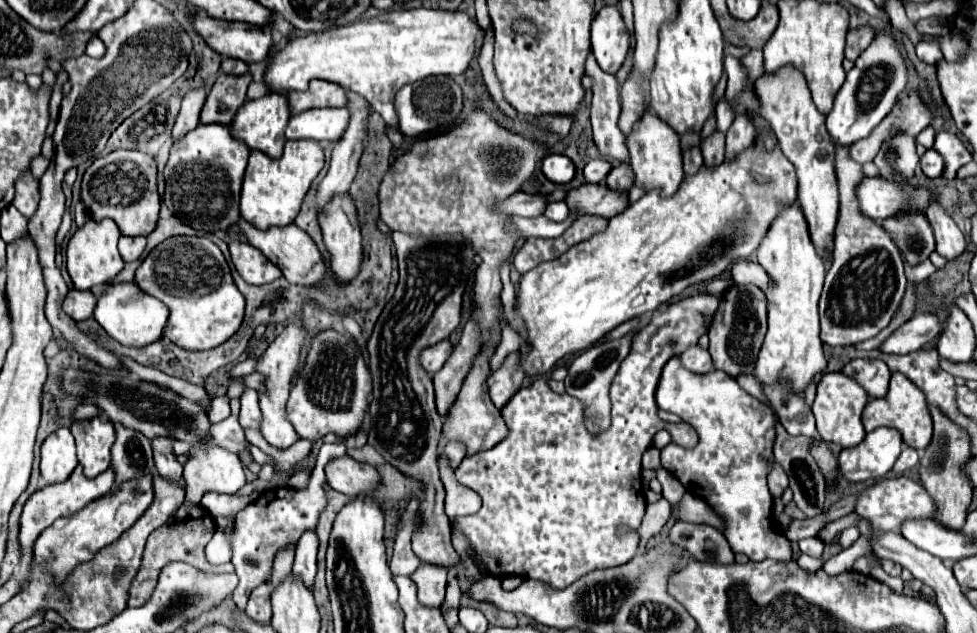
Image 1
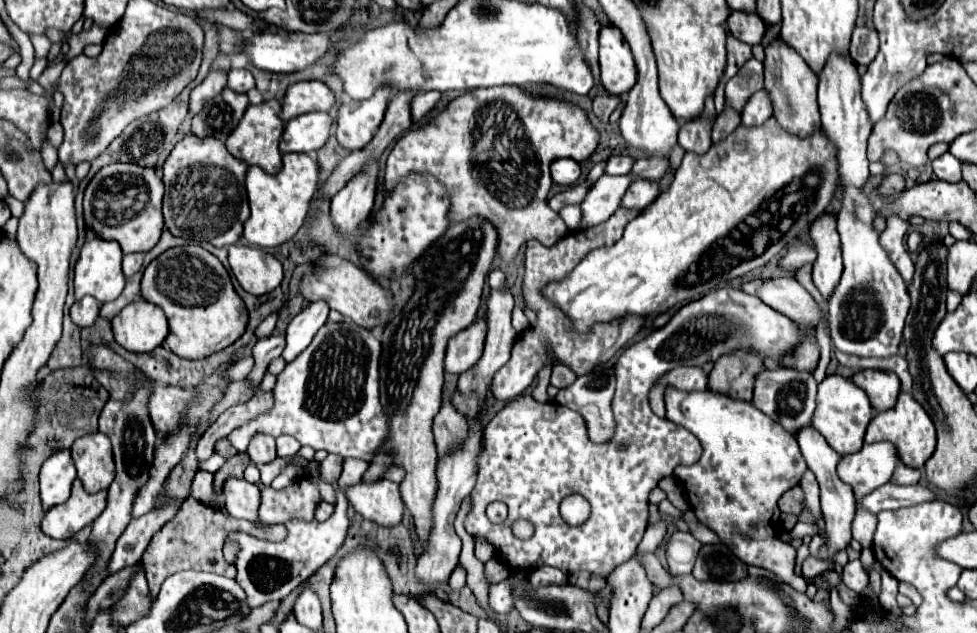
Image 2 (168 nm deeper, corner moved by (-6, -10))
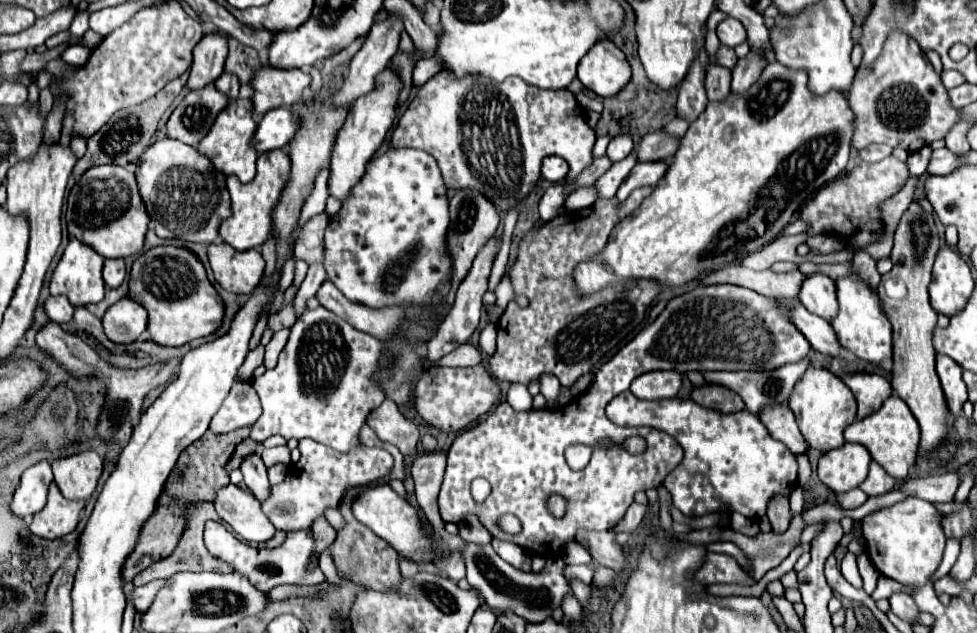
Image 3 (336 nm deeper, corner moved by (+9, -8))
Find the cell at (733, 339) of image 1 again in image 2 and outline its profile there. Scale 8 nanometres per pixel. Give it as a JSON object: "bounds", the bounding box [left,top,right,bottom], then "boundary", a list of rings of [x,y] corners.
{"bounds":[710,351,766,401],"boundary":[[[732,351],[722,355],[710,371],[710,391],[730,395],[734,399],[752,401],[756,375],[766,369],[764,359],[750,351]]]}

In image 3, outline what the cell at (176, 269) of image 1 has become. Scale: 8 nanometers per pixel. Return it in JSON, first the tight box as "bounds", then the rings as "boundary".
{"bounds":[129,247,223,347],"boundary":[[[153,247],[145,251],[141,257],[135,259],[131,269],[131,281],[129,281],[129,299],[141,303],[149,313],[149,325],[147,333],[149,337],[167,347],[179,347],[183,343],[189,343],[199,337],[209,337],[217,331],[217,327],[223,321],[223,301],[215,287],[207,279],[207,271],[203,263],[197,259],[197,255],[183,247]]]}

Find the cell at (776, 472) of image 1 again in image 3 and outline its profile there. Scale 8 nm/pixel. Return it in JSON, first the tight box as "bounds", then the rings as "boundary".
{"bounds":[767,497,791,533],"boundary":[[[775,497],[769,503],[767,517],[771,521],[773,533],[785,533],[791,521],[791,509],[789,509],[789,499],[787,497]]]}

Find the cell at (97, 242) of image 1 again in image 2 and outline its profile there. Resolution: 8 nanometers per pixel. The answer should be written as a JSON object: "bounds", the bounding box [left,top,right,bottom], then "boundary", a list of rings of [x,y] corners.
{"bounds":[74,237,126,303],"boundary":[[[100,237],[86,241],[80,251],[80,257],[76,261],[76,267],[74,267],[76,299],[82,299],[84,295],[92,295],[100,303],[114,301],[126,285],[126,277],[122,273],[122,255],[124,253],[116,241],[104,241]]]}

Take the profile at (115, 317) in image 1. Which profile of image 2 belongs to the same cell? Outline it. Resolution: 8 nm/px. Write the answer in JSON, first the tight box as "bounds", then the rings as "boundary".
{"bounds":[110,299,168,353],"boundary":[[[144,299],[128,303],[110,323],[116,343],[132,353],[150,353],[168,335],[164,311]]]}

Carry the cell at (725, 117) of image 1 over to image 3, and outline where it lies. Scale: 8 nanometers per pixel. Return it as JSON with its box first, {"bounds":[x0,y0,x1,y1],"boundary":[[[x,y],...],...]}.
{"bounds":[715,45,737,69],"boundary":[[[719,45],[715,57],[717,57],[717,63],[719,63],[719,65],[725,65],[727,69],[733,69],[733,65],[735,65],[735,61],[737,61],[735,51],[733,51],[731,47],[725,47],[725,45]]]}

